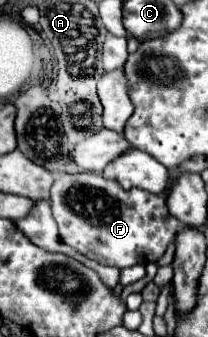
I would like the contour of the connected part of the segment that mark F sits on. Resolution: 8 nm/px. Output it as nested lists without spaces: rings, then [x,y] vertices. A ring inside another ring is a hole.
[[[92,171],[58,175],[50,189],[50,203],[60,239],[66,241],[66,245],[88,259],[118,269],[158,261],[180,227],[180,223],[170,217],[164,195],[154,197],[154,193],[146,193],[144,189],[126,191],[116,181]]]

